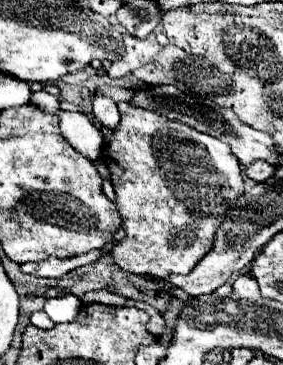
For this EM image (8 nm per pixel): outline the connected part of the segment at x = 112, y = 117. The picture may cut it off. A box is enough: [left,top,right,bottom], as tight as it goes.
[92,96,120,128]

